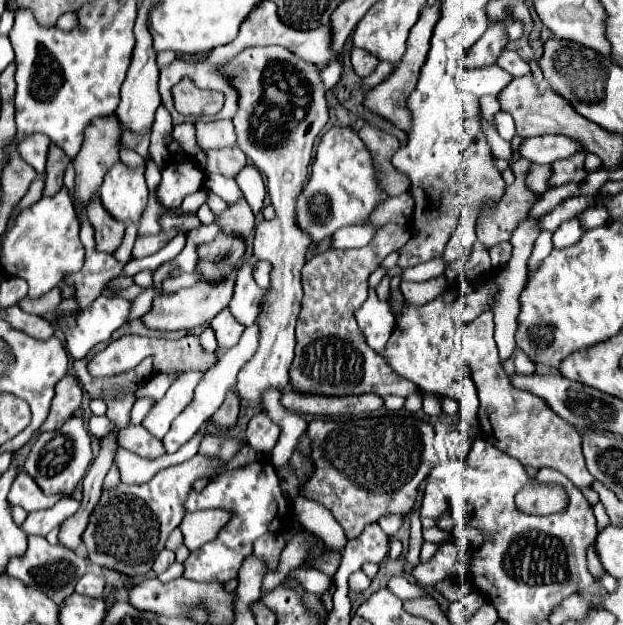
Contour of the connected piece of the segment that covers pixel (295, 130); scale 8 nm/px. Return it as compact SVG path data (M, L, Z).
M249 46L235 58L221 64L217 72L223 74L233 88L237 88L239 108L237 108L237 116L233 116L231 120L237 132L237 146L247 154L247 158L251 158L251 162L259 168L259 172L265 174L269 198L277 212L273 220L263 220L255 228L253 252L257 260L267 260L273 270L271 270L271 284L267 288L267 294L261 304L261 312L257 316L259 346L237 376L239 396L245 400L257 402L261 400L261 394L265 388L285 388L289 384L289 366L293 362L293 348L295 348L295 320L297 320L297 314L301 308L301 296L303 296L301 268L307 260L307 246L313 242L295 224L295 202L307 182L307 166L311 160L313 142L329 120L329 100L327 100L327 88L321 80L319 68L315 64L309 64L307 60L301 60L297 54L281 46Z

